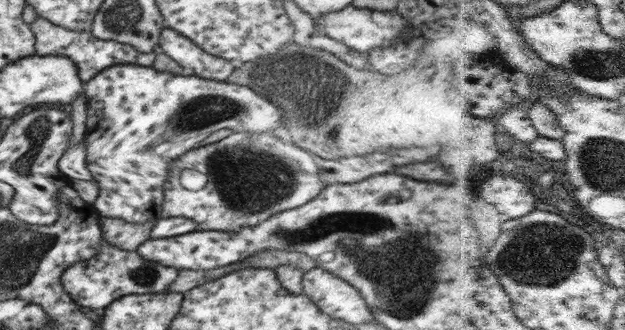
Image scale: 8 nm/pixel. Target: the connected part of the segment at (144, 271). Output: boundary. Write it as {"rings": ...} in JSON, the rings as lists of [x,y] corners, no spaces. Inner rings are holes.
{"rings":[[[106,242],[102,244],[99,253],[84,262],[76,262],[61,274],[61,283],[64,290],[79,306],[88,308],[106,308],[111,302],[126,295],[164,293],[176,280],[178,270],[168,268],[156,262],[148,262],[140,258],[136,251],[127,251],[116,248]]]}

